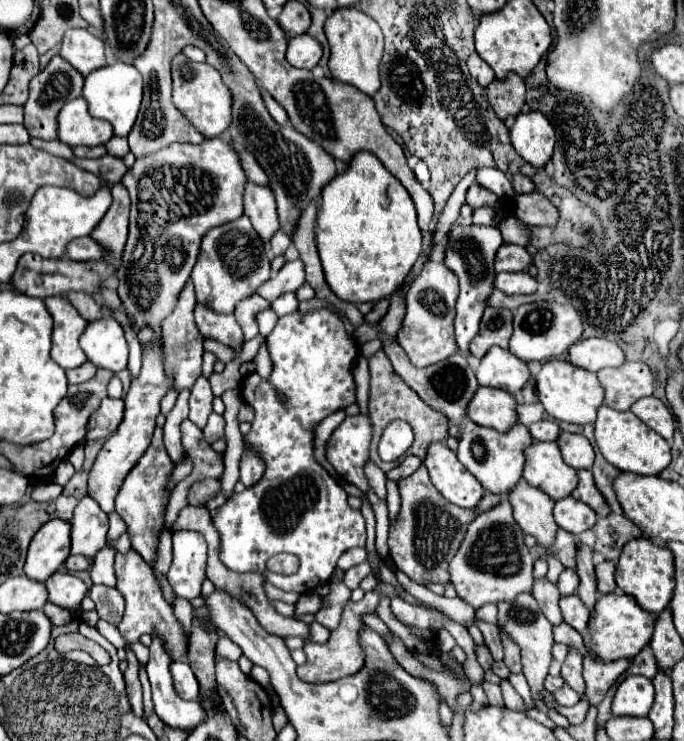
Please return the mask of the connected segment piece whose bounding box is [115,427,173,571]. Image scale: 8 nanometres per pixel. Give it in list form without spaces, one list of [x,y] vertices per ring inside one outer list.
[[[155,427],[153,441],[145,455],[139,459],[139,463],[131,469],[131,473],[125,477],[117,497],[115,497],[115,511],[123,517],[127,523],[127,533],[131,539],[131,547],[147,561],[151,563],[155,571],[155,557],[157,557],[157,545],[159,535],[165,529],[165,509],[171,497],[171,489],[167,489],[173,473],[173,461],[169,459],[165,445],[163,445],[163,429]]]

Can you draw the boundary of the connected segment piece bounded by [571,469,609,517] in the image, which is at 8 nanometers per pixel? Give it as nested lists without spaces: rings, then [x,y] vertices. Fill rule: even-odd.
[[[587,469],[577,471],[577,475],[579,475],[579,485],[571,495],[577,497],[579,501],[587,503],[595,511],[597,517],[607,517],[609,515],[609,505],[605,503],[603,495],[597,491],[597,487],[593,483],[593,475]]]

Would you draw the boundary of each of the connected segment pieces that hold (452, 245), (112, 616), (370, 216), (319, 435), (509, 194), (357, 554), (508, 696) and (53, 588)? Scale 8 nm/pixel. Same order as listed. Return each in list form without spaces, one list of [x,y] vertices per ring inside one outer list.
[[[469,225],[469,227],[455,227],[449,233],[447,239],[447,255],[445,255],[445,265],[459,277],[459,299],[457,299],[457,317],[455,317],[455,339],[457,347],[465,351],[465,357],[469,357],[469,343],[479,331],[479,321],[481,315],[487,307],[487,297],[493,287],[495,279],[495,253],[501,247],[503,237],[497,227],[479,227],[479,225]]]
[[[93,585],[89,597],[97,605],[97,615],[113,625],[121,621],[121,615],[125,611],[125,599],[117,589],[109,589],[105,585]]]
[[[359,151],[353,155],[345,171],[337,173],[323,187],[315,241],[331,291],[351,303],[379,301],[389,297],[397,285],[405,281],[405,275],[411,271],[423,249],[421,229],[417,225],[417,213],[409,193],[405,187],[401,187],[401,183],[397,183],[397,179],[393,179],[393,175],[389,175],[389,171],[385,171],[385,167],[381,167],[381,161],[369,151]]]
[[[339,409],[339,411],[331,413],[329,417],[325,417],[325,419],[317,425],[317,429],[315,429],[315,459],[317,459],[325,469],[329,469],[331,473],[335,473],[335,471],[331,469],[331,465],[329,465],[327,459],[325,459],[325,445],[327,445],[327,441],[329,441],[331,433],[337,429],[337,425],[341,425],[343,419],[345,419],[345,409]]]
[[[477,169],[475,183],[493,191],[499,199],[513,199],[513,195],[515,195],[509,177],[497,169]]]
[[[353,547],[353,549],[345,551],[345,553],[339,557],[339,563],[337,563],[337,565],[339,565],[343,571],[347,571],[349,567],[355,567],[355,565],[365,563],[365,561],[367,561],[367,551],[361,549],[361,547]]]
[[[507,679],[501,683],[501,689],[503,689],[503,697],[505,697],[505,707],[515,709],[515,711],[525,711],[521,695],[513,689],[513,685]]]
[[[59,569],[45,581],[45,585],[49,589],[49,601],[53,605],[67,609],[73,619],[81,617],[81,601],[87,597],[89,589],[77,575]]]

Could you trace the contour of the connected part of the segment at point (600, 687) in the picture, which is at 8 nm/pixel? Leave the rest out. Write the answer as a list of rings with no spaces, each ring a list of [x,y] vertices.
[[[591,657],[583,659],[583,679],[585,679],[585,697],[591,705],[599,705],[607,689],[617,681],[617,677],[629,667],[627,659],[597,663]]]

